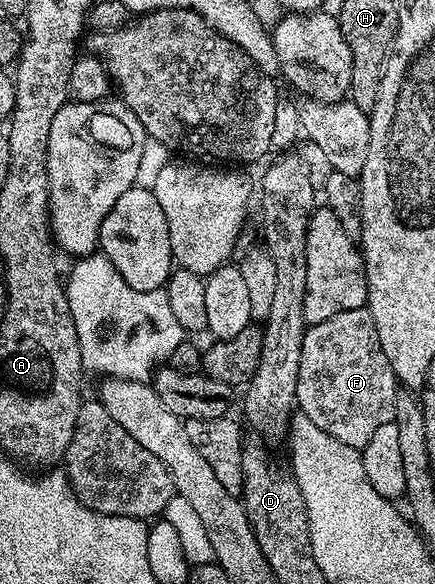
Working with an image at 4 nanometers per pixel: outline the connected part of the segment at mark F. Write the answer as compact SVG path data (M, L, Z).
M367 308L338 312L338 316L305 329L302 360L298 360L296 406L322 432L330 432L334 440L363 451L376 429L394 421L397 389L390 360L386 360L386 352L378 344L378 332Z

